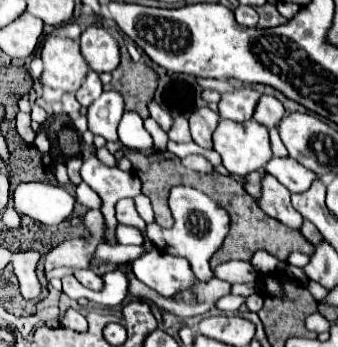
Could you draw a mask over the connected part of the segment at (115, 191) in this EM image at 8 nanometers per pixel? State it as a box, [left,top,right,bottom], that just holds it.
[81,146,141,244]

